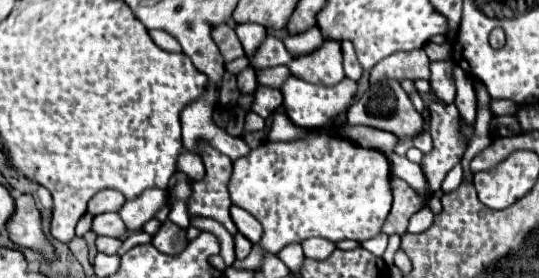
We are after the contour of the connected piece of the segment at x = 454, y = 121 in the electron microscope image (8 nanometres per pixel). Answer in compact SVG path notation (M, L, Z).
M432 103L432 105L430 105L428 131L430 131L432 139L434 139L434 149L432 149L430 155L424 155L421 166L424 175L426 175L426 179L428 179L430 191L436 193L436 191L440 189L446 173L448 173L456 163L460 163L462 153L464 153L464 147L466 147L464 137L460 135L460 113L458 113L456 105L454 105L454 103L450 103L450 105L446 105L446 103Z

